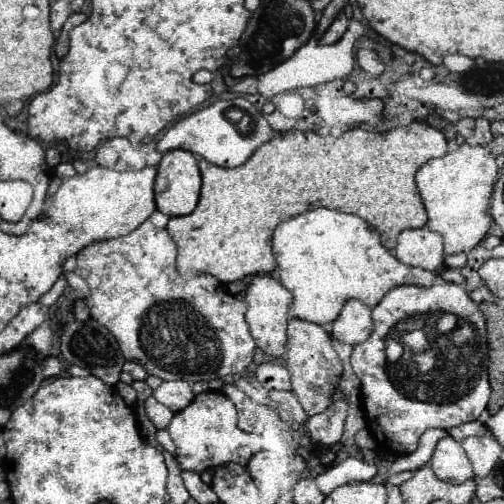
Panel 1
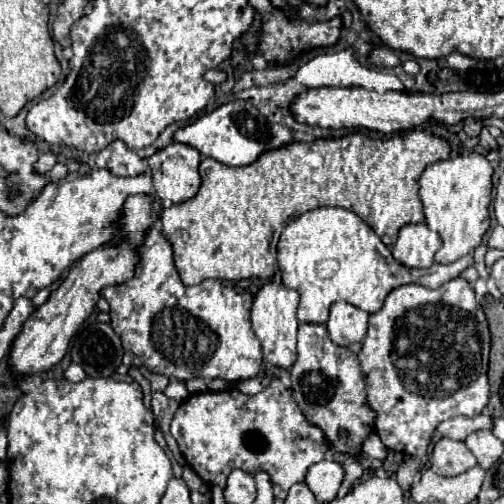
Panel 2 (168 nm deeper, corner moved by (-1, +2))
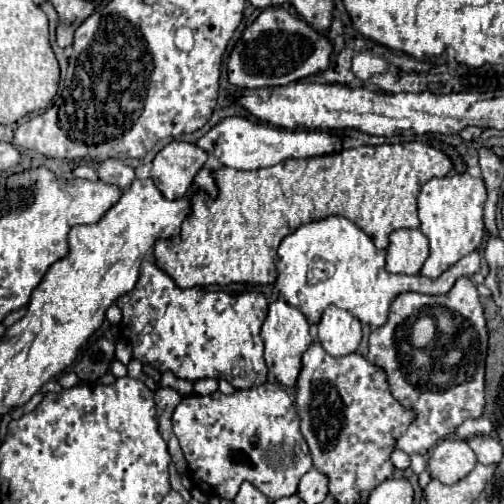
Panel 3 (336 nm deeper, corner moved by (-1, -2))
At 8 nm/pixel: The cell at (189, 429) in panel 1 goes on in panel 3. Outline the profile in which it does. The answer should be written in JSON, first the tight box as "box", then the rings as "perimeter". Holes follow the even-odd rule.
{"box":[173,382,313,500],"perimeter":[[[265,382],[257,388],[237,390],[231,396],[225,396],[219,390],[211,396],[185,396],[173,412],[173,432],[189,464],[189,476],[193,480],[193,486],[209,496],[233,500],[239,492],[239,486],[243,482],[251,482],[267,498],[279,500],[283,496],[295,494],[299,478],[313,468],[309,446],[299,432],[299,418],[293,400],[279,384]]]}

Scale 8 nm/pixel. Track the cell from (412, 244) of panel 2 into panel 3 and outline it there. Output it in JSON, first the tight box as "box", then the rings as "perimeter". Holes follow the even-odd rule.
{"box":[387,230,429,274],"perimeter":[[[395,230],[389,236],[387,272],[419,274],[429,256],[429,240],[421,230]]]}

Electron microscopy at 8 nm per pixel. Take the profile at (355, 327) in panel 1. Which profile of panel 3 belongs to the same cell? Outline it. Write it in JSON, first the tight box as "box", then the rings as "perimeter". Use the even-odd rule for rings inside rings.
{"box":[317,306,363,356],"perimeter":[[[329,306],[317,324],[317,336],[331,356],[347,356],[357,350],[363,336],[363,326],[347,310]]]}

